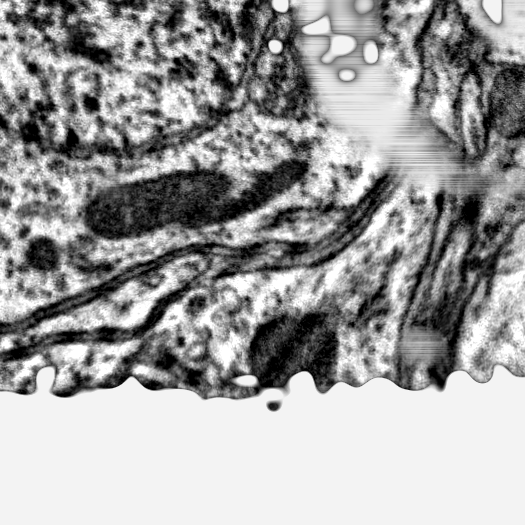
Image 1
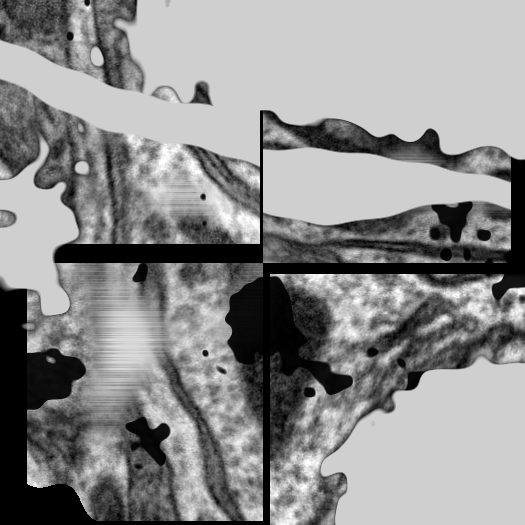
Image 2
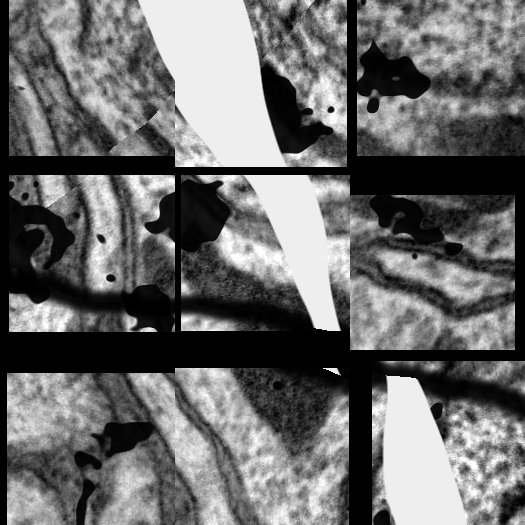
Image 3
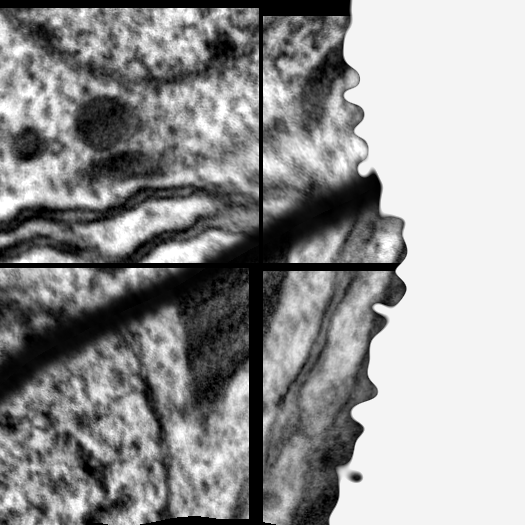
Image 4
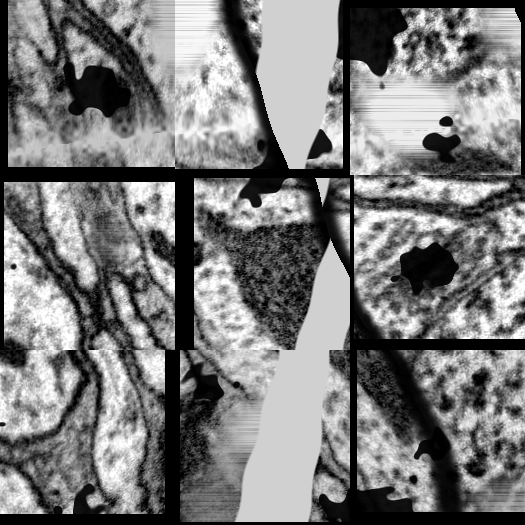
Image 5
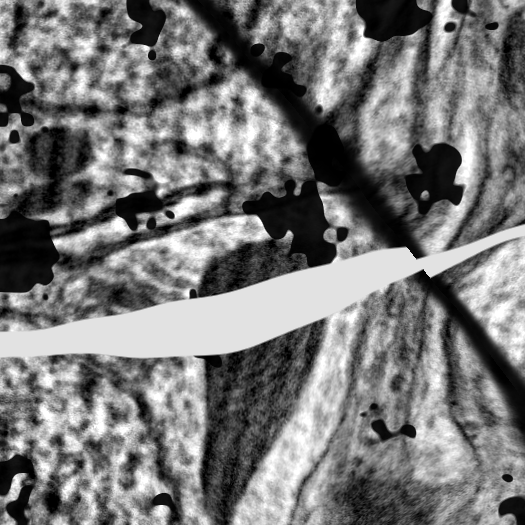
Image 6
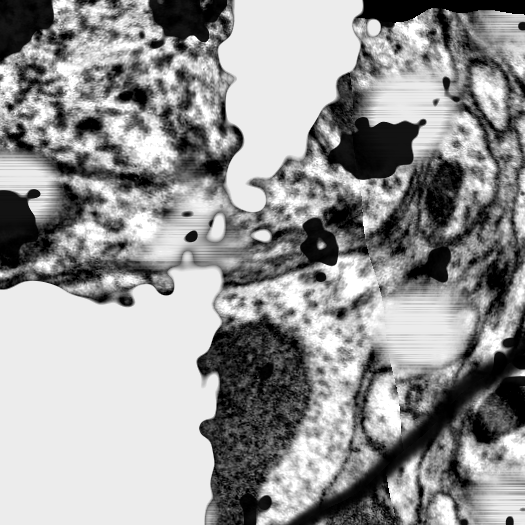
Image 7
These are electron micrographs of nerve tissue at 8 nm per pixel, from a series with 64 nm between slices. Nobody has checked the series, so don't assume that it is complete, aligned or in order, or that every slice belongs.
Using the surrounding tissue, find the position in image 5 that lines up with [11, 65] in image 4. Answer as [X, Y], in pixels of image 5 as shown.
[512, 70]

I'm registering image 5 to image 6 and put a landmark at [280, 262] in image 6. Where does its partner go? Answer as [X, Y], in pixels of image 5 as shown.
[292, 253]

